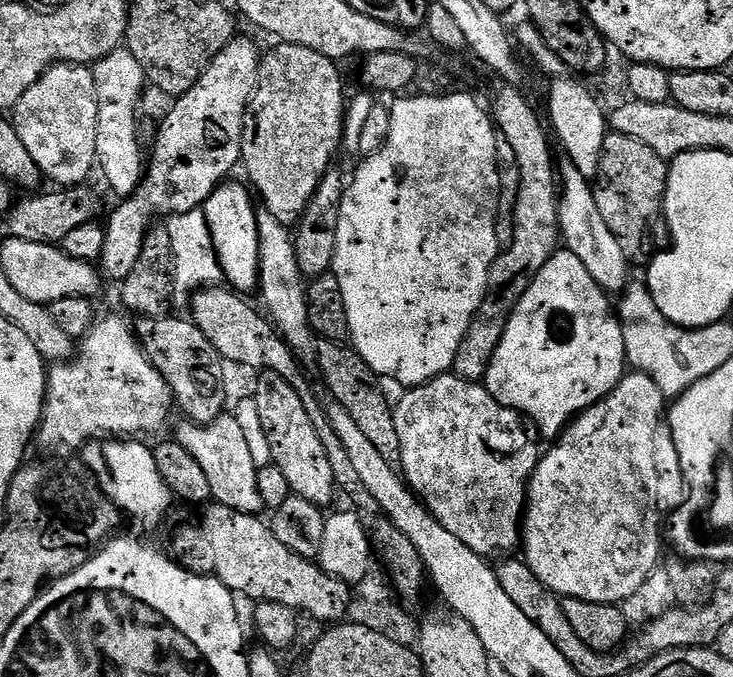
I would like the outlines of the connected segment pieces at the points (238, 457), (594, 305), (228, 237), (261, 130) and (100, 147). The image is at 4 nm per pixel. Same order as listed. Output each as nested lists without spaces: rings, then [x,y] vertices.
[[[222,414],[213,424],[183,423],[177,426],[174,439],[177,444],[186,446],[186,450],[194,454],[198,466],[206,470],[206,482],[210,482],[212,487],[212,500],[239,512],[263,513],[266,505],[258,491],[258,469],[235,415]]]
[[[557,250],[546,266],[538,270],[526,294],[522,294],[506,326],[506,334],[502,334],[502,342],[494,350],[494,358],[482,381],[484,387],[503,408],[515,408],[529,421],[532,419],[548,442],[555,441],[573,418],[610,394],[626,375],[620,317],[614,311],[613,301],[611,304],[608,300],[611,300],[609,293],[590,278],[590,270],[582,266],[578,254]]]
[[[225,182],[217,186],[202,205],[203,214],[212,235],[212,245],[216,247],[216,256],[220,259],[223,277],[240,294],[248,294],[251,288],[255,289],[260,279],[257,209],[252,208],[253,193],[247,187],[245,188],[240,184]]]
[[[301,44],[275,45],[263,53],[260,61],[260,73],[256,79],[256,88],[248,102],[248,112],[244,115],[244,133],[242,134],[242,168],[248,171],[252,179],[251,187],[264,198],[263,207],[278,222],[292,226],[299,221],[318,190],[322,178],[333,167],[332,155],[340,148],[340,135],[344,130],[344,84],[340,81],[337,61]]]
[[[126,46],[114,49],[108,56],[95,61],[92,73],[96,79],[96,101],[98,102],[98,116],[108,116],[108,120],[116,120],[116,124],[108,124],[104,128],[104,144],[96,144],[96,158],[99,171],[104,171],[104,176],[108,179],[108,184],[117,192],[117,197],[128,198],[137,191],[142,180],[142,164],[140,168],[140,147],[141,141],[138,139],[138,101],[142,91],[146,86],[146,77],[138,58]]]

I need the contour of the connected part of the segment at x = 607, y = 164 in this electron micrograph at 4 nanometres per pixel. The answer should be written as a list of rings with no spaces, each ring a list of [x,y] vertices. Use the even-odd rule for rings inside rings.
[[[609,131],[602,146],[602,158],[594,181],[594,191],[598,202],[598,214],[602,214],[610,234],[618,238],[618,246],[630,258],[644,248],[652,219],[659,217],[664,203],[664,186],[668,181],[669,161],[659,156],[646,142],[630,134]]]

